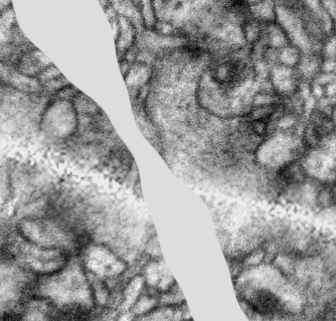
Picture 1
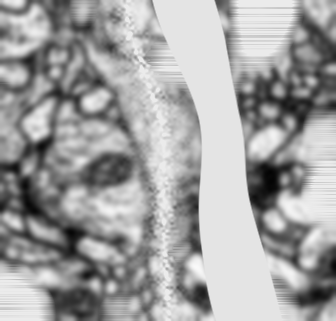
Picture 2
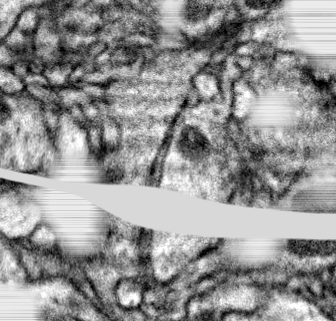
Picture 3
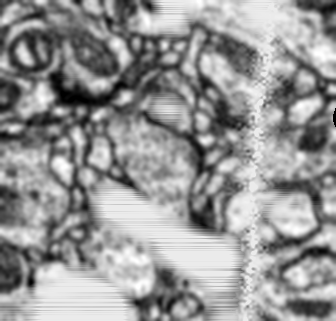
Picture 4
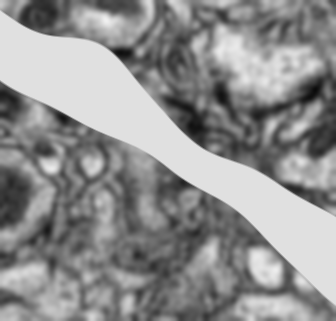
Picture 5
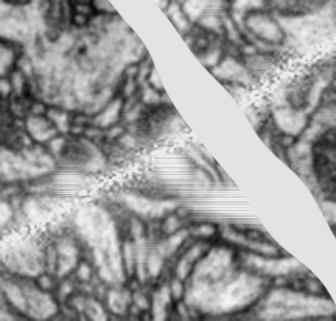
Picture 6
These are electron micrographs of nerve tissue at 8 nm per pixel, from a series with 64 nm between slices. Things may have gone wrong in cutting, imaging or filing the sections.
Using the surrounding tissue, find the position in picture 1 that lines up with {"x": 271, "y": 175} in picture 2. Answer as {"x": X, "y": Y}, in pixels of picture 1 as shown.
{"x": 281, "y": 189}

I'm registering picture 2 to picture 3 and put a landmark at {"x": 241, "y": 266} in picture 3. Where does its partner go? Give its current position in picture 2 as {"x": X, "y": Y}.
{"x": 28, "y": 246}

